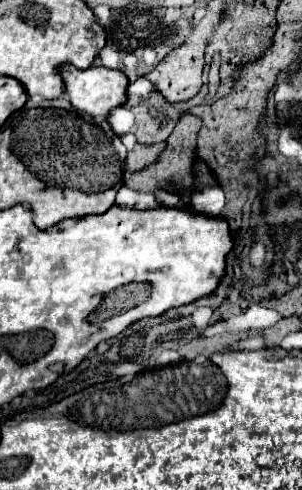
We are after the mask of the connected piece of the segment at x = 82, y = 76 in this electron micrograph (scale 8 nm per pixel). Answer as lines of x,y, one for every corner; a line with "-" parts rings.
61,65
61,79
65,85
65,95
69,97
71,105
87,115
109,115
109,109
119,107
125,103
125,91
127,91
127,77
125,73
117,69
107,69
107,67
87,67
87,69
77,69
73,65

